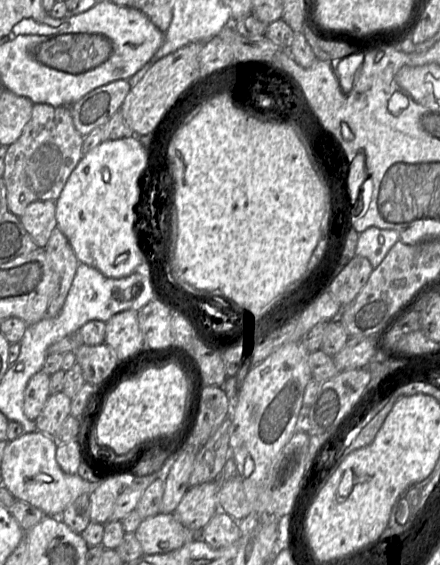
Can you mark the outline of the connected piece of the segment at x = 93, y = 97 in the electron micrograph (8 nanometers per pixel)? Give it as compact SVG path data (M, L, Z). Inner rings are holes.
M116 80L93 89L71 105L77 131L85 137L93 129L106 124L121 108L131 88L128 80Z

